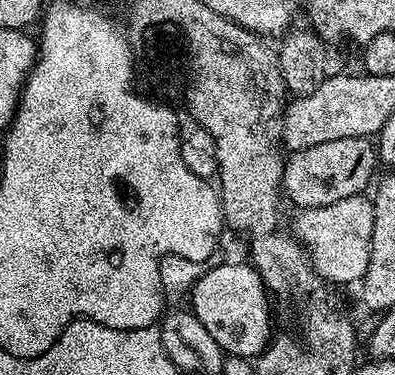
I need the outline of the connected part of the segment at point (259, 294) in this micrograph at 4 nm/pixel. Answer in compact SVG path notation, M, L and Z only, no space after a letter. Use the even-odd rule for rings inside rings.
M251 263L220 264L217 268L201 271L190 293L190 310L210 330L210 338L218 342L220 349L229 357L255 358L268 347L274 331L274 320L268 313L270 296L262 278Z

